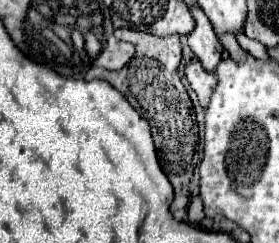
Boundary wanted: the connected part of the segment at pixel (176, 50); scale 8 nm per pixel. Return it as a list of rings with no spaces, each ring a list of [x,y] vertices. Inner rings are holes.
[[[128,28],[114,30],[114,36],[118,40],[126,40],[134,44],[136,52],[132,60],[120,72],[108,72],[104,68],[90,68],[86,74],[86,80],[100,78],[100,80],[110,82],[118,92],[126,96],[126,100],[138,110],[138,114],[144,120],[148,120],[152,128],[152,138],[156,144],[160,166],[174,186],[174,202],[170,210],[178,220],[186,220],[186,208],[190,202],[188,184],[196,168],[194,156],[198,152],[198,128],[196,128],[196,116],[192,110],[190,96],[186,94],[180,82],[180,70],[178,70],[180,56],[182,56],[180,40],[178,36],[158,38],[152,34],[140,34]]]

